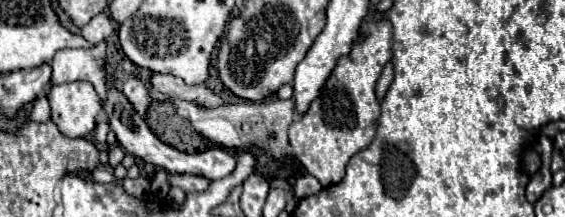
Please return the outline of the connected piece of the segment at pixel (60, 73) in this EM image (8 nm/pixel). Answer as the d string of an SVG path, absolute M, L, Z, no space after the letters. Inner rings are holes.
M105 41L99 42L95 48L81 48L81 50L59 50L51 62L53 66L53 76L51 84L65 84L65 82L77 82L85 80L91 82L105 100L105 66L107 44Z

